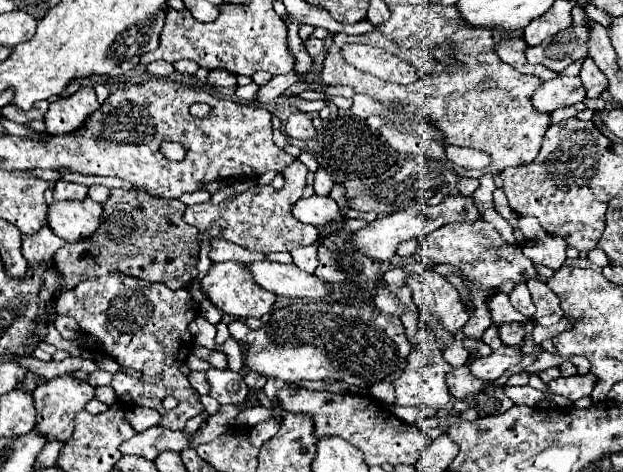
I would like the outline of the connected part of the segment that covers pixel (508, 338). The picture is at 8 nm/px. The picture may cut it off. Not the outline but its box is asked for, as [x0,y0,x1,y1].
[500,324,524,346]

